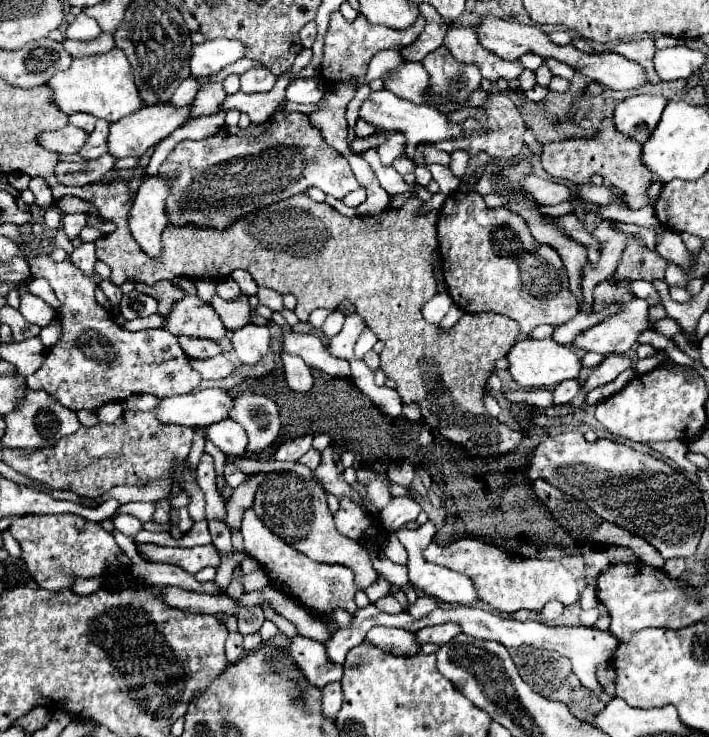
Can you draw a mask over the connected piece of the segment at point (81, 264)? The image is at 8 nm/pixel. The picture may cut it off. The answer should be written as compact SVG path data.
M82 242L82 244L74 250L74 254L72 254L70 260L72 260L84 274L96 278L96 282L102 280L98 274L94 274L94 262L96 262L96 256L94 256L94 242Z

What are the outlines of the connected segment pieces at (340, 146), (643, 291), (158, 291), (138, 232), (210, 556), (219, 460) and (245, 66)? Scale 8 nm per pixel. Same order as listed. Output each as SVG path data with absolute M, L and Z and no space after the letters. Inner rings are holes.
M338 82L338 86L330 86L324 94L324 98L316 104L316 110L308 114L310 122L322 130L322 136L328 146L336 148L340 154L346 158L352 158L348 144L346 144L346 134L348 134L348 124L346 124L346 106L354 98L358 86L354 82Z
M630 282L630 290L634 292L634 296L638 298L644 298L650 306L658 306L662 300L660 300L660 294L656 292L656 288L650 284L650 282Z
M170 280L156 282L154 286L136 284L136 290L144 292L144 294L148 294L148 296L152 296L152 298L156 298L156 300L158 300L158 312L160 312L162 316L166 316L166 314L168 314L168 310L172 308L172 304L174 304L174 302L178 302L178 300L182 300L182 298L186 296L186 294L184 294L184 290L176 288L176 284L174 284L174 282L170 282Z
M144 176L142 186L130 208L128 228L134 240L148 256L158 258L162 254L160 236L168 224L164 204L170 194L170 188L172 188L170 180L164 180L160 176L154 176L154 178Z
M138 544L138 550L150 558L150 562L166 562L166 564L178 564L188 574L196 574L198 570L210 566L220 566L220 554L214 548L214 544L206 546L194 546L194 548L164 548L156 544Z
M206 437L206 444L204 448L205 452L208 452L214 459L214 465L216 470L216 480L218 480L218 488L226 486L226 480L223 477L224 465L226 463L226 456L212 444L208 437Z
M242 58L238 60L237 62L235 62L234 64L228 65L226 68L224 68L222 71L220 71L216 75L208 76L207 78L206 77L202 78L200 80L199 89L206 82L213 82L213 81L222 82L230 74L242 75L244 72L246 72L249 69L260 68L260 67L263 67L262 64L260 64L260 62L250 60L247 58Z

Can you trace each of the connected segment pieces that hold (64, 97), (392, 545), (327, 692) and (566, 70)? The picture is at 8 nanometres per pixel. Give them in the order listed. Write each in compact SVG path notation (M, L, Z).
M112 48L106 54L100 56L86 56L76 58L72 66L64 72L58 72L50 82L52 90L52 102L58 106L60 112L66 116L72 116L76 112L92 114L94 118L102 118L106 122L116 122L138 108L142 108L142 100L138 96L138 90L134 86L134 76L130 62L122 50Z
M388 534L388 540L386 540L386 546L384 546L384 554L394 562L394 564L402 564L406 566L406 548L398 542L396 534Z
M332 682L322 688L322 714L326 714L328 720L336 720L336 714L342 706L342 688L340 682Z
M548 58L546 62L548 62L550 70L552 70L556 76L562 76L562 78L566 78L566 80L572 80L574 72L572 72L572 68L570 68L568 64L564 64L564 62L558 62L558 60L554 60L554 58Z

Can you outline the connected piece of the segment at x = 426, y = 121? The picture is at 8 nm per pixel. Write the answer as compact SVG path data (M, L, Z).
M388 90L370 92L370 96L360 106L358 118L376 126L378 130L396 130L406 134L405 154L411 161L414 161L414 150L418 142L440 142L450 138L462 138L462 124L452 124L446 114L438 114L438 110L430 106L416 106L414 102L404 102L404 98L398 98Z

